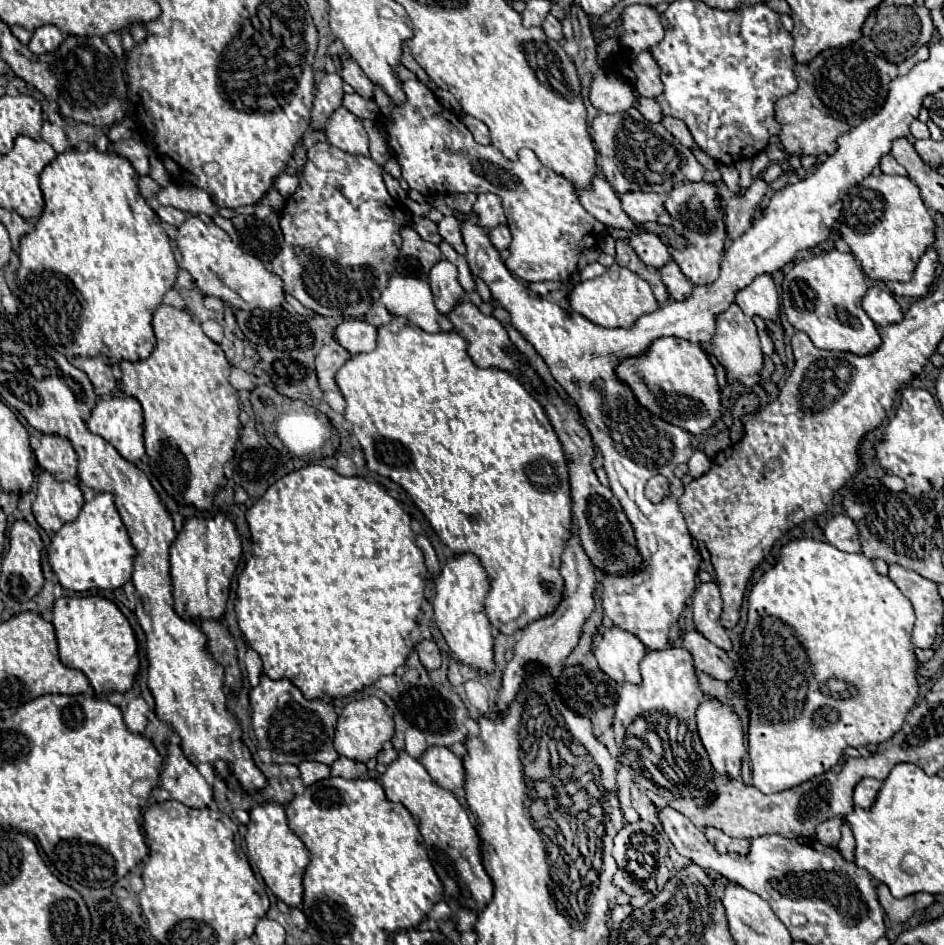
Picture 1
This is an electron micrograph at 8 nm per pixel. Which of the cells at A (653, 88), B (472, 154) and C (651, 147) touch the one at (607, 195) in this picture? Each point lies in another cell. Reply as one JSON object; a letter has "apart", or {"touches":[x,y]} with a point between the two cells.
{"A":"apart","B":{"touches":[587,210]},"C":{"touches":[612,186]}}

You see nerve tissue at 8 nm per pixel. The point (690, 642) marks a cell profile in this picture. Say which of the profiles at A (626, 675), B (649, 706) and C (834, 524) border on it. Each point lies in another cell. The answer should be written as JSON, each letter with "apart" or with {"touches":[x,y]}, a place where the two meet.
{"A":"apart","B":{"touches":[691,654]},"C":"apart"}

